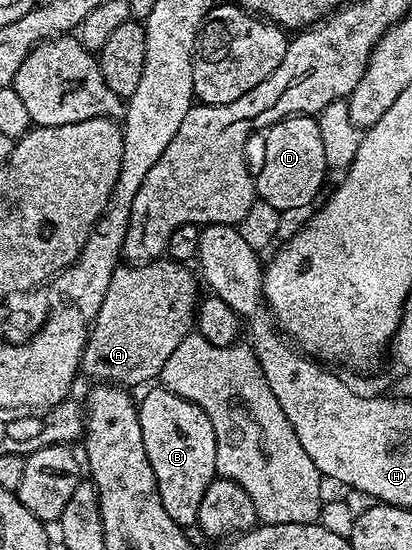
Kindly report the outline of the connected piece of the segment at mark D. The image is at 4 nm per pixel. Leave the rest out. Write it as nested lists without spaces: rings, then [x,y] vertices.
[[[289,116],[272,124],[264,133],[265,153],[261,156],[261,169],[255,172],[255,192],[267,206],[275,206],[282,214],[296,208],[305,208],[321,192],[327,169],[323,158],[323,137],[311,116]]]

